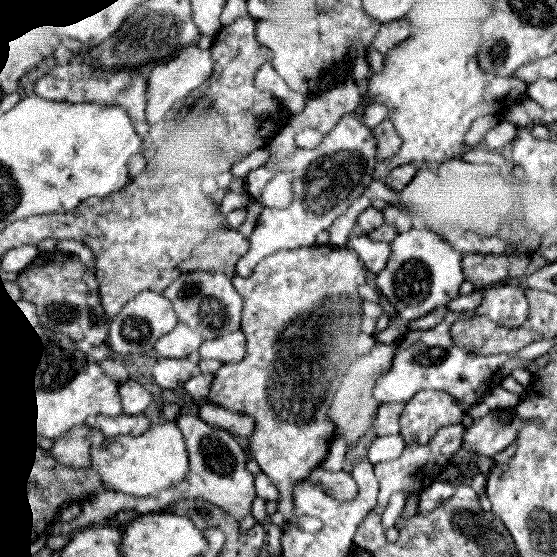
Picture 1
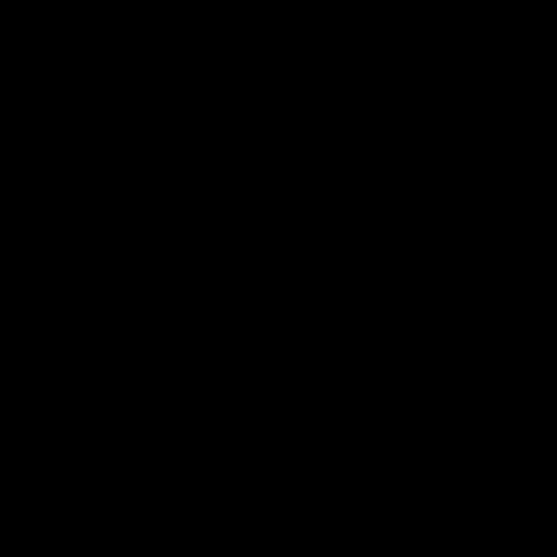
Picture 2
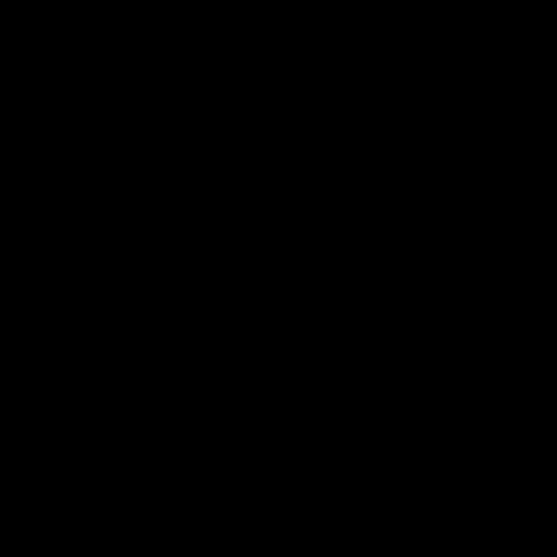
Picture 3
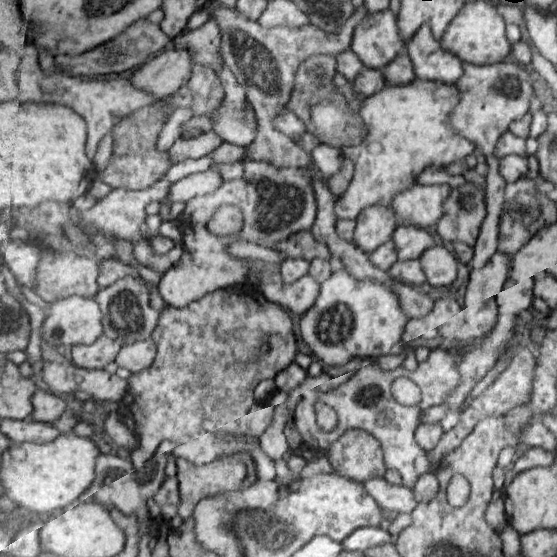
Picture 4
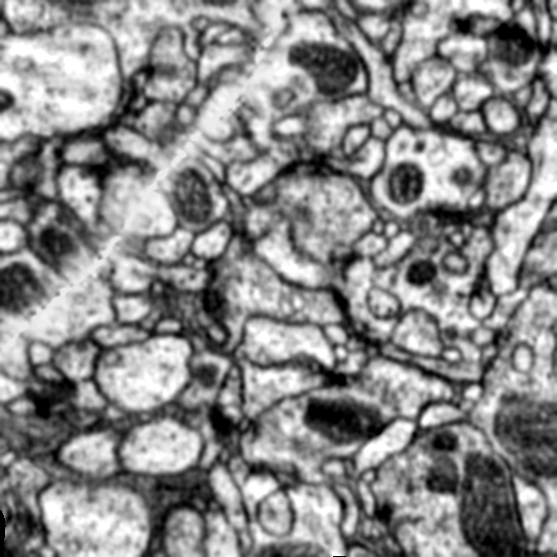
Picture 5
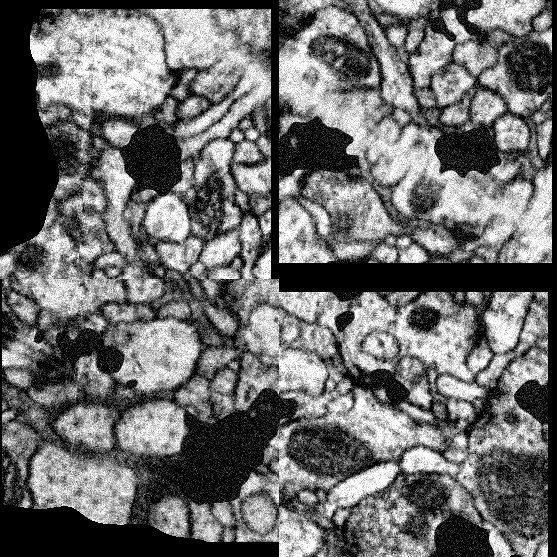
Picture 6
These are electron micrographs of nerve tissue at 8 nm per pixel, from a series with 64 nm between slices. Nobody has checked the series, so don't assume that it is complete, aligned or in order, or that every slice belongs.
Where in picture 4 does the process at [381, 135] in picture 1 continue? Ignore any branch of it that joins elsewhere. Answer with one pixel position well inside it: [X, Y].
[338, 183]

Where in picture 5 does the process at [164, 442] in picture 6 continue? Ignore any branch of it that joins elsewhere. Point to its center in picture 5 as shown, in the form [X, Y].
[165, 446]

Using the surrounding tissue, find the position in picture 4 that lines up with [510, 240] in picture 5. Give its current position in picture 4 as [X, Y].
[463, 376]

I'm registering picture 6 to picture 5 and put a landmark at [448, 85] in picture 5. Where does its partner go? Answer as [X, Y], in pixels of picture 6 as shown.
[460, 95]

